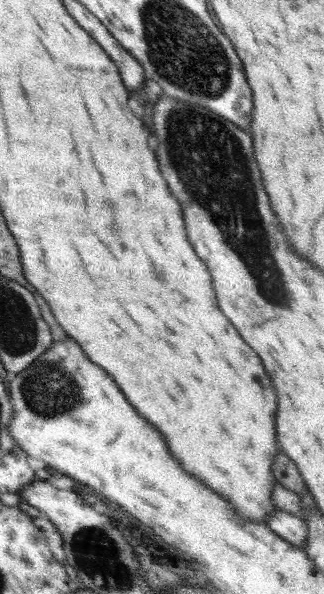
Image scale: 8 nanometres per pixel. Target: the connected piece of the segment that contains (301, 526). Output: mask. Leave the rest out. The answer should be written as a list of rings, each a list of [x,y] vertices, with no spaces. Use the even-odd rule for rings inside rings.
[[[276,510],[273,514],[269,514],[269,518],[265,522],[271,528],[271,531],[286,539],[295,547],[301,548],[306,542],[308,536],[307,524],[300,516]]]

